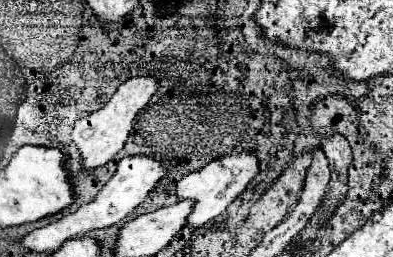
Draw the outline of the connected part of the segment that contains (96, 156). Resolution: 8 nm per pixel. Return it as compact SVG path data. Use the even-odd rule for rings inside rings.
M155 75L131 77L115 91L115 95L109 99L109 103L103 109L95 111L89 117L83 117L75 123L71 137L77 145L77 149L81 151L83 167L89 167L89 169L101 167L117 157L117 153L123 149L123 145L133 129L133 119L137 117L139 109L143 109L149 103L149 99L153 97L153 93L157 89L159 89L159 77L155 77Z

